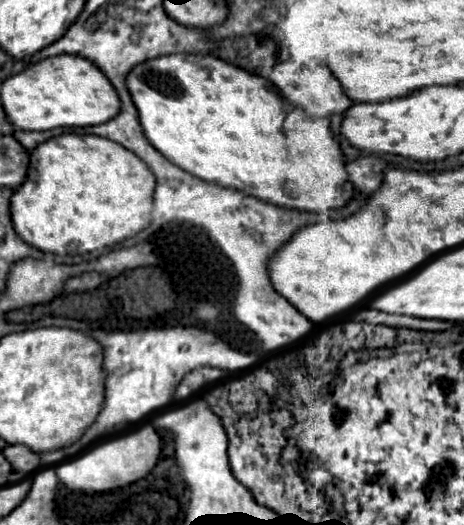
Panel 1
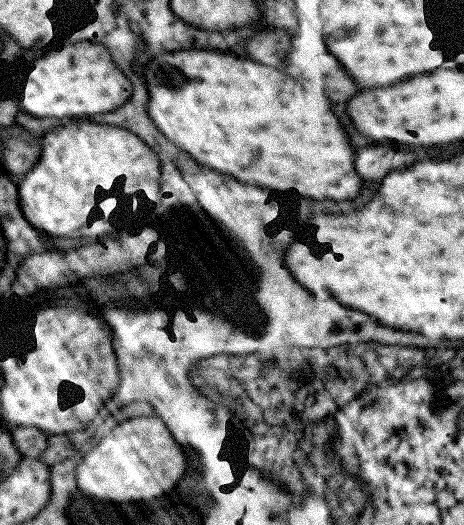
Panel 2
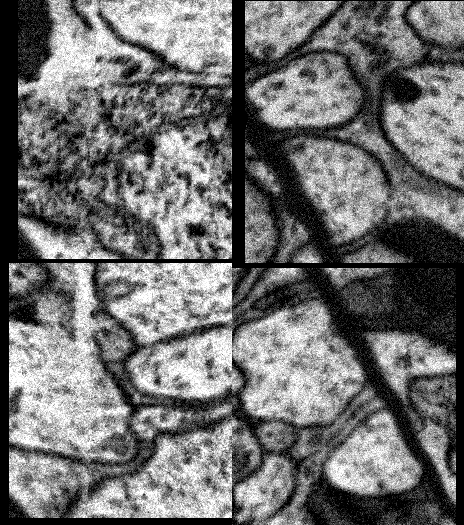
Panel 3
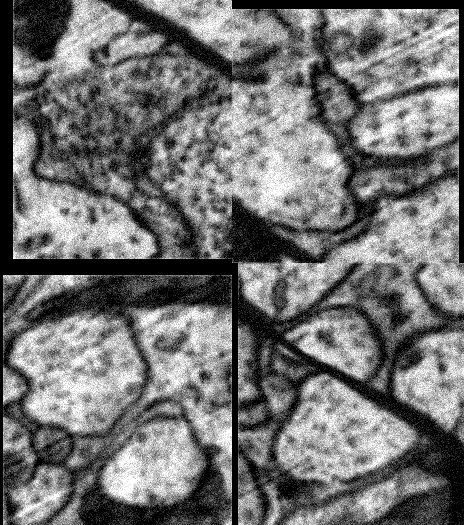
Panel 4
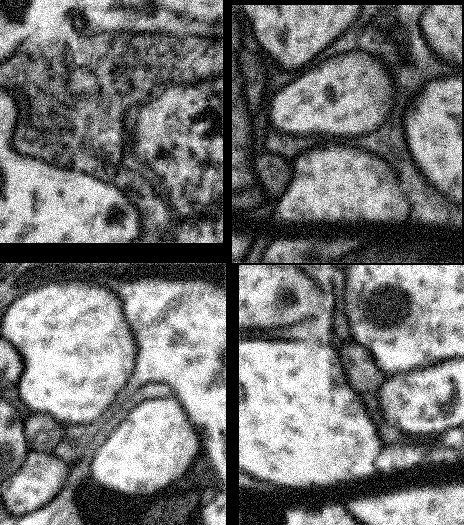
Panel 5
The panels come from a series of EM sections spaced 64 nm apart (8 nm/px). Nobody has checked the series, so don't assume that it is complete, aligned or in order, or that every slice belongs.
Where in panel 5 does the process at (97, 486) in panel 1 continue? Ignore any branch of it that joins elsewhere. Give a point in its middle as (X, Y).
(153, 447)

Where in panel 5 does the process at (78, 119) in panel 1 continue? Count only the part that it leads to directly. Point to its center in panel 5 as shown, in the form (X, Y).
(348, 94)

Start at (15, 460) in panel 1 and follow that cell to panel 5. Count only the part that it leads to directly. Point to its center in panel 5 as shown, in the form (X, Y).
(42, 434)

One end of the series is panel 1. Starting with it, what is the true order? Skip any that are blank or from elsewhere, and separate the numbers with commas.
1, 2, 3, 4, 5

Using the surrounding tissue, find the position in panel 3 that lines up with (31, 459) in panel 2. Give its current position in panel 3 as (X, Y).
(268, 455)

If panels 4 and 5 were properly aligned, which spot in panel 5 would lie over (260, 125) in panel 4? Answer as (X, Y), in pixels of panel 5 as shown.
(283, 385)

